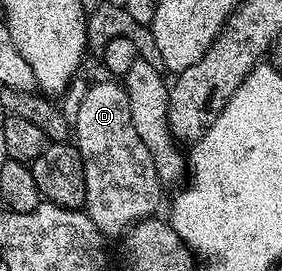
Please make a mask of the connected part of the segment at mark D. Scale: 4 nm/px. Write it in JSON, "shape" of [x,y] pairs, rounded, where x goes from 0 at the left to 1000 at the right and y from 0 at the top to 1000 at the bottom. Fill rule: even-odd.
{"shape":[[[404,295],[376,299],[390,303],[348,303],[284,347],[277,362],[284,413],[255,454],[255,509],[298,605],[298,664],[305,668],[298,782],[319,801],[326,827],[340,827],[340,841],[365,871],[394,871],[390,863],[433,871],[461,838],[535,801],[557,779],[546,771],[574,745],[582,675],[553,635],[539,561],[511,546],[511,517],[496,517],[482,472],[468,472],[468,413],[454,384],[443,314]]]}

